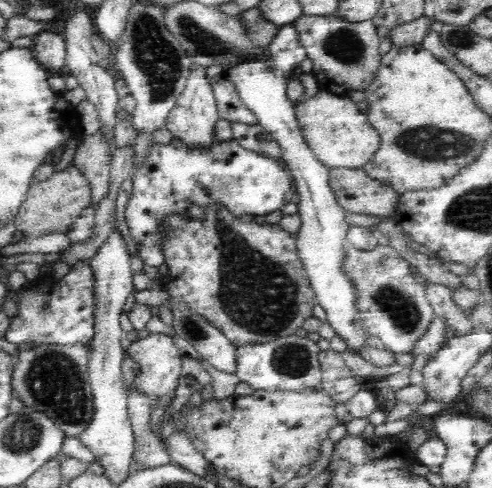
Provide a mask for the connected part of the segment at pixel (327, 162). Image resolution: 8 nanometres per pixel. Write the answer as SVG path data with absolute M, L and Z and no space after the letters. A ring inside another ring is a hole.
M319 91L296 104L296 119L304 143L323 166L327 168L361 168L377 150L378 132L368 123L362 105L349 96Z

